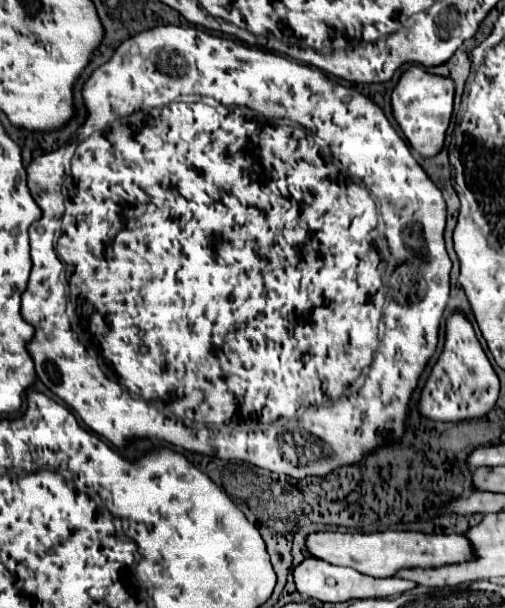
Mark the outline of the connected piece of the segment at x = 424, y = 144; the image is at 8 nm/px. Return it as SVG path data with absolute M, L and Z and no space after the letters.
M411 65L407 73L401 75L397 87L391 95L393 115L401 125L407 141L423 157L433 157L441 151L445 141L445 131L449 127L453 111L453 81L427 73L423 67Z

